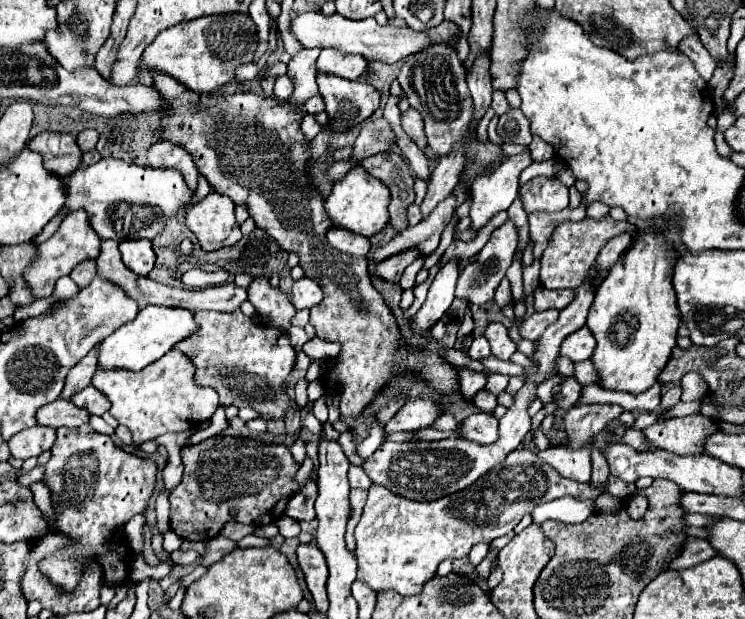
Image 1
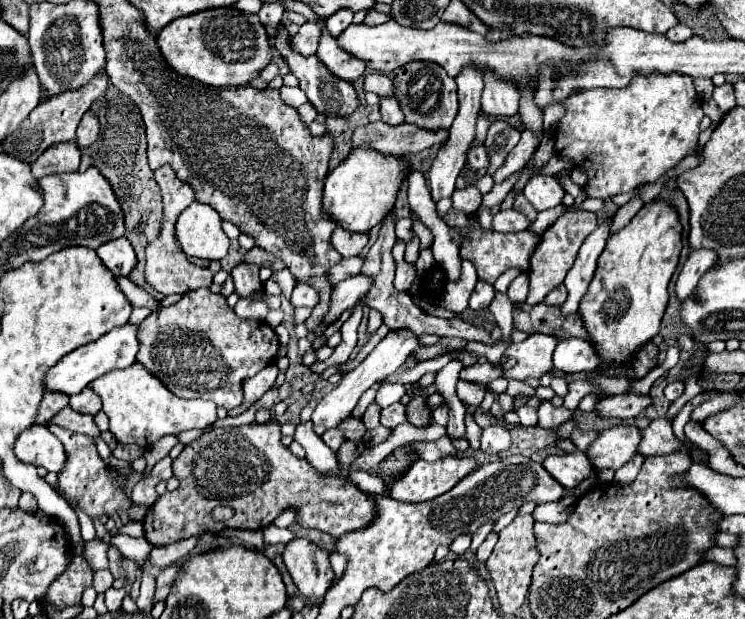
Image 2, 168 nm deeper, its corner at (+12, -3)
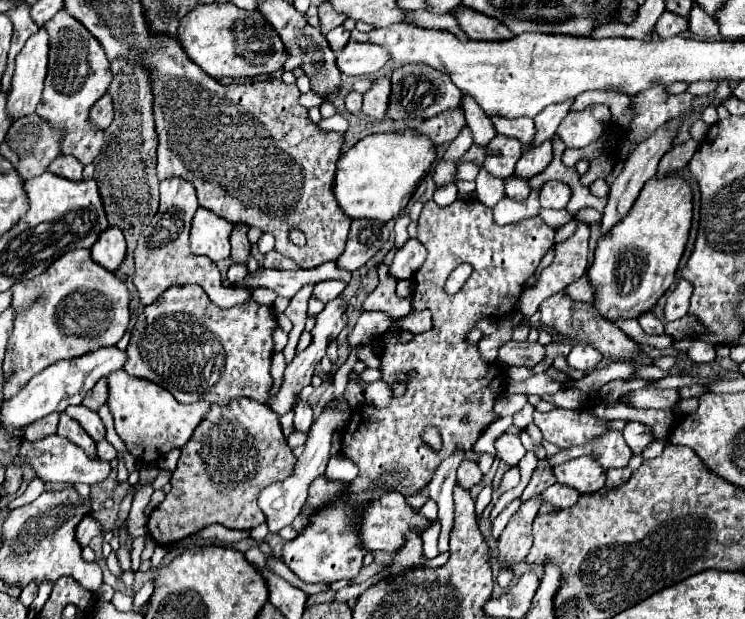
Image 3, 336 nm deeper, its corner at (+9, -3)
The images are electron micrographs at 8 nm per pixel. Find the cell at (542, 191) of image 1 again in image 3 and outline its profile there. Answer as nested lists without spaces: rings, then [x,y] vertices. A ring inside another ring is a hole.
[[[559,180],[545,182],[541,188],[541,206],[561,210],[571,200],[571,188]]]

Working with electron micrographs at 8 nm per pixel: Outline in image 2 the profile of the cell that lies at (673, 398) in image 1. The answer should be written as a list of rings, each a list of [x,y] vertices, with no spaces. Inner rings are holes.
[[[676,380],[676,382],[672,382],[672,384],[668,384],[668,386],[664,388],[664,396],[666,396],[666,400],[670,400],[670,402],[674,402],[676,398],[680,398],[682,392],[684,392],[684,382],[680,382],[680,380]]]

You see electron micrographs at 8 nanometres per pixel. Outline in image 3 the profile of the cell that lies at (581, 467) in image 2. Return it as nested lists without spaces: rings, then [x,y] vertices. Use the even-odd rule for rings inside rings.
[[[579,456],[553,468],[557,482],[579,490],[581,494],[599,492],[605,486],[605,470],[591,458]]]

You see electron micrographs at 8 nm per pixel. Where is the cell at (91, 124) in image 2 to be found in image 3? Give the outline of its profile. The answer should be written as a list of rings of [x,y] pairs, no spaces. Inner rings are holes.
[[[105,94],[103,98],[99,98],[99,102],[95,102],[93,110],[91,110],[91,120],[101,128],[105,130],[111,120],[113,120],[113,100],[109,94]]]

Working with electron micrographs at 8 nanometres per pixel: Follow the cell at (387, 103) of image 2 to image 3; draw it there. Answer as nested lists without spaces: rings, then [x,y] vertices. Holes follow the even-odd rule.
[[[377,78],[371,88],[363,94],[363,114],[371,116],[371,118],[377,118],[377,120],[383,120],[385,118],[385,112],[387,112],[387,98],[389,98],[389,92],[391,92],[391,84],[387,78]]]

